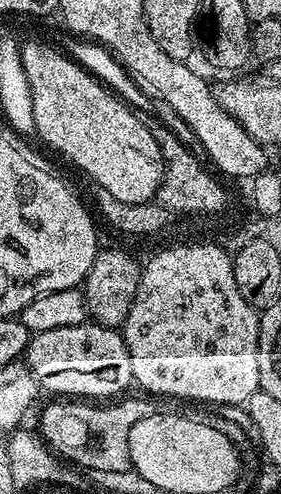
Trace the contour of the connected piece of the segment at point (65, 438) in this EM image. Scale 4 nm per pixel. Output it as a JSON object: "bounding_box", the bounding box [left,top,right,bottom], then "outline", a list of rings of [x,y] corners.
{"bounding_box":[40,396,148,471],"outline":[[[123,396],[113,403],[83,403],[78,399],[58,399],[55,405],[50,405],[42,413],[42,429],[40,436],[59,457],[65,459],[71,466],[82,471],[128,471],[130,463],[130,436],[132,427],[140,423],[140,419],[148,416],[147,398]]]}

